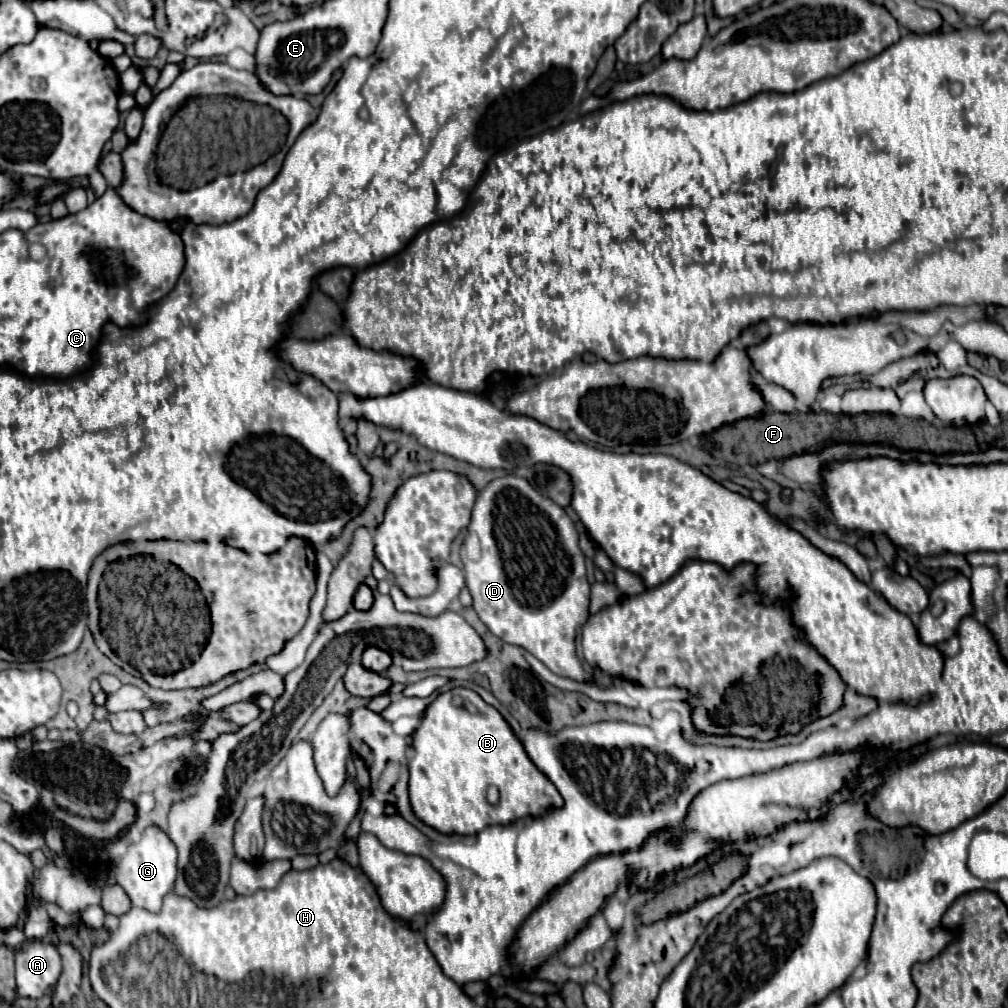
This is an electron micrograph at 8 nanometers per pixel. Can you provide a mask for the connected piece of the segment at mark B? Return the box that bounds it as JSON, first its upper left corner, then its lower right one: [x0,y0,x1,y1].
[408,687,562,835]

